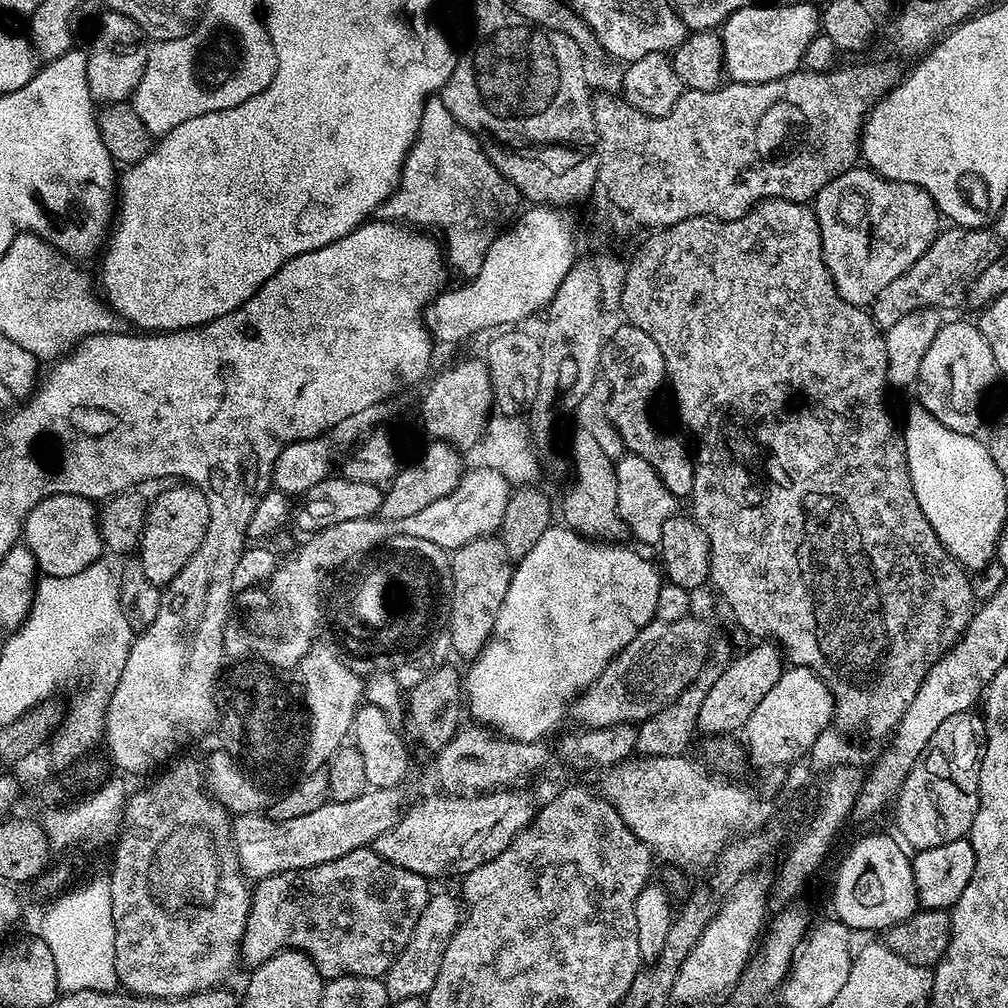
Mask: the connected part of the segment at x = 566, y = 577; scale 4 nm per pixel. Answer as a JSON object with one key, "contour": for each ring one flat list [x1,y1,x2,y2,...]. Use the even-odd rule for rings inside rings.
{"contour":[[549,526,538,542,534,542,530,552,526,554,512,569,510,590,506,590,506,598,502,598,502,610,498,610,498,618,494,618,494,628,490,638,483,648,476,653,472,664,462,676,462,692,467,698,468,708,472,711,471,718,477,725,485,725,495,730,502,737,512,740,543,741,548,735,566,720,566,709,571,701,596,680,598,674,610,663,612,657,619,654,628,643,647,626,651,620,657,619,658,598,662,583,661,571,657,565,647,560,640,552,627,548,624,542,605,542,599,538,589,538,580,535,573,528,567,526]]}

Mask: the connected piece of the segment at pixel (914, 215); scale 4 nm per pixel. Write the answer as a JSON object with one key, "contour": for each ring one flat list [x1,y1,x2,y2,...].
{"contour":[[853,166,838,178,826,182,814,198,814,211,820,231,820,249,838,294,847,304,871,305,894,278,898,278,936,241,942,231,940,209,924,188,902,180,888,180,867,166]]}

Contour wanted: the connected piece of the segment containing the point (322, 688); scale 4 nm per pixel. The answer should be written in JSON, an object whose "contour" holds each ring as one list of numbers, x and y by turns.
{"contour":[[321,647,311,652,304,662,304,674,308,680,308,700,312,710,312,759,317,765,325,765,349,737,352,728,355,709,363,699,363,677,354,678,328,650]]}

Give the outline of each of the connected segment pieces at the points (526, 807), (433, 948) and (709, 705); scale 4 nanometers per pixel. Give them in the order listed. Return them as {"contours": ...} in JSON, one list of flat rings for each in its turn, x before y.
{"contours":[[[520,786,477,795,437,795,418,801,392,828,377,837,374,851,383,860,402,866,402,870,414,870,414,874,425,878,443,872,459,877,500,854,534,815,532,796]],[[442,892,433,893,429,897,425,910,422,910,422,914,418,916,418,921,411,930,408,943,384,975,388,995,392,1000,415,996,427,997,430,986,434,986,434,978,438,976,442,954,445,953,449,939,453,936,461,916,459,901,456,902,450,895]],[[756,642,753,648,745,650,741,656,733,655,725,664,722,674,718,674,718,682,710,686,706,699,702,701,702,710,698,710,696,727,704,734,736,734,754,714,758,702,778,682,784,673,786,661,777,645,772,642]]]}

